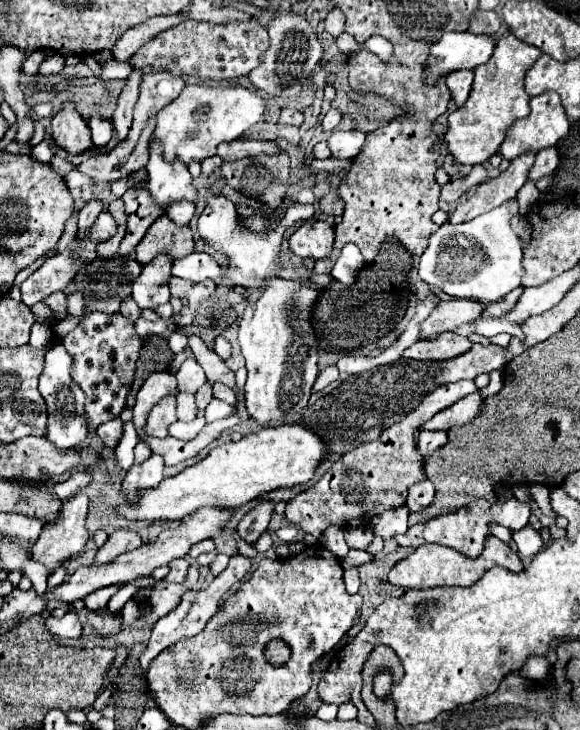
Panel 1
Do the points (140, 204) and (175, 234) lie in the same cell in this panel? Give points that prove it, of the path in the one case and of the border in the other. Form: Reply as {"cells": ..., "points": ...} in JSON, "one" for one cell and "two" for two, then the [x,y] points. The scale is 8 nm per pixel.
{"cells":"two","points":[[135,250],[135,247],[147,234],[149,227],[165,212]]}

